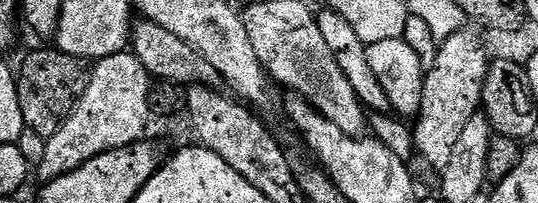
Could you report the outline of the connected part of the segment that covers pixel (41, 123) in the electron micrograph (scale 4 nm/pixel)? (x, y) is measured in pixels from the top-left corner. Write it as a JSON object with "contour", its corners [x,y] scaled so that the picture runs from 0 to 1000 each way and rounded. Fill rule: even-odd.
{"contour":[[[93,236],[59,261],[41,315],[41,355],[48,379],[32,399],[37,562],[45,581],[48,631],[58,650],[71,650],[80,680],[91,680],[128,571],[156,394],[154,320],[139,276]]]}

